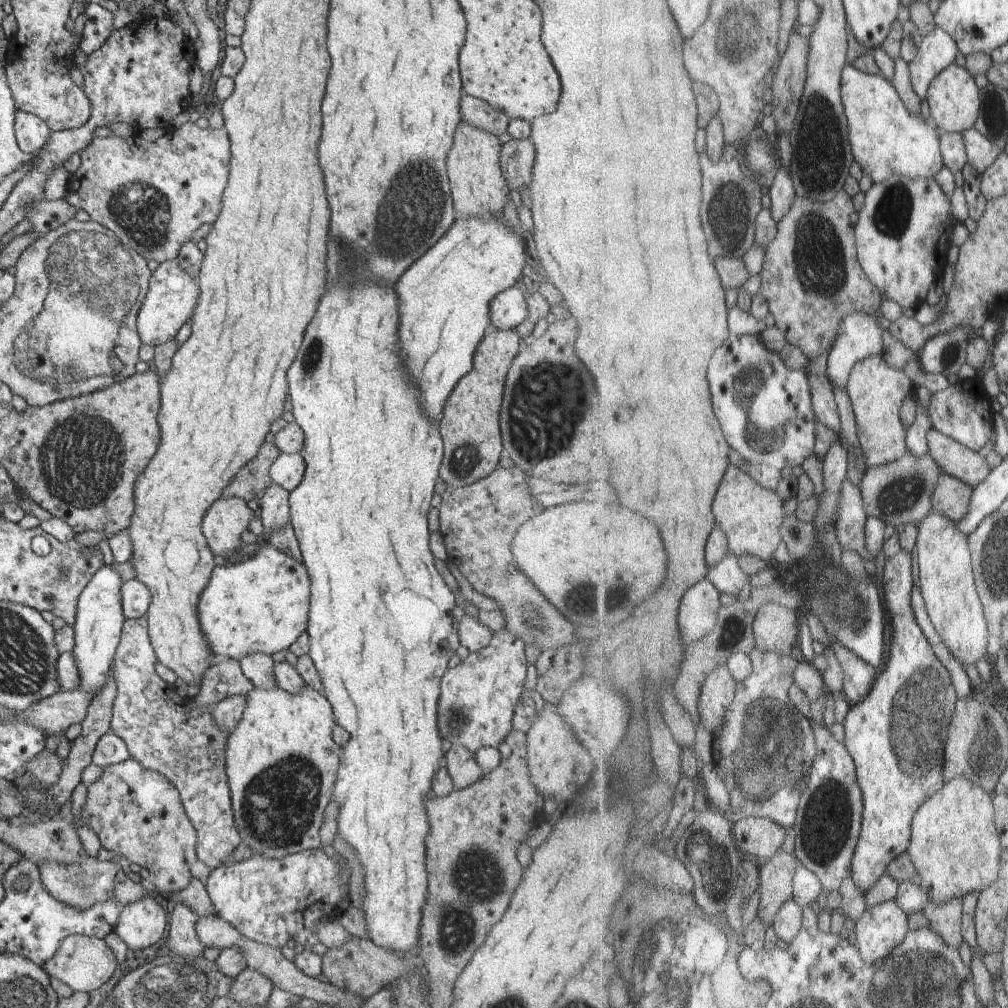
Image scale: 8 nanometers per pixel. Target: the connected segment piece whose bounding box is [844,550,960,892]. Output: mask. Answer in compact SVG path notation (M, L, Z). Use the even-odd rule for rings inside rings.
M900 550L894 558L887 560L884 569L885 598L894 630L889 661L881 670L872 692L860 704L851 705L844 721L847 726L846 743L857 760L859 779L865 790L865 823L853 864L853 877L866 892L872 891L886 876L893 862L913 845L913 824L918 811L948 783L949 736L960 698L952 672L944 666L918 624L912 606L914 584L914 558L907 550Z

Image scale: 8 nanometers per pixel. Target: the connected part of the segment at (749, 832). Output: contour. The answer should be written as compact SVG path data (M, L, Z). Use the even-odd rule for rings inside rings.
M746 817L735 825L744 851L757 855L761 862L774 858L788 840L788 830L768 817Z

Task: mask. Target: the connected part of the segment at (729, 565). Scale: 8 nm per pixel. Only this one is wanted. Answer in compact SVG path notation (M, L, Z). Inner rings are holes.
M732 554L726 557L716 568L710 572L710 578L721 588L723 593L734 595L742 594L742 590L750 584L750 575L740 564L739 555Z

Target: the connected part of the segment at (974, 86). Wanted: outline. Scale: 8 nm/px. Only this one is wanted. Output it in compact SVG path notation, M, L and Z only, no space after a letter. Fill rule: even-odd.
M954 63L931 86L928 100L931 120L944 133L965 133L974 129L982 114L982 89L973 72Z

